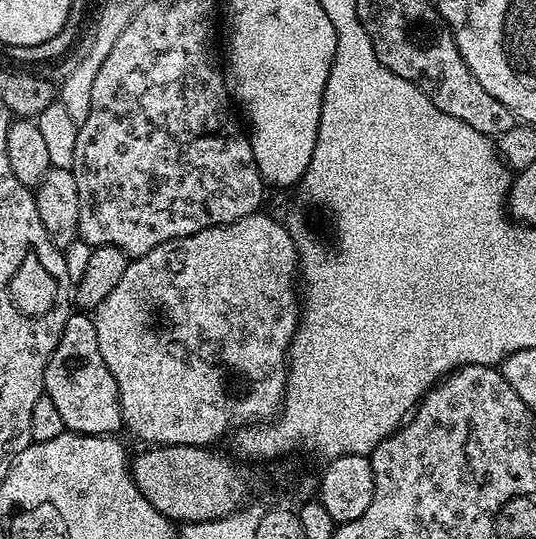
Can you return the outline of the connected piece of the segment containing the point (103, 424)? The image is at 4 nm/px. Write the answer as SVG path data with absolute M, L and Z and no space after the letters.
M73 311L66 319L58 347L54 347L46 363L44 391L62 414L65 430L99 437L121 432L124 420L120 410L118 383L114 375L110 375L106 359L102 359L96 323L87 312Z

